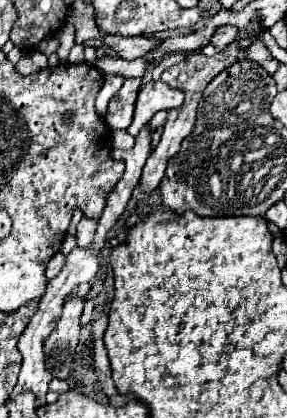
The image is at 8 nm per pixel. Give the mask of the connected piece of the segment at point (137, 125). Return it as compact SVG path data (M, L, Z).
M148 81L140 87L138 99L136 99L136 111L134 111L134 121L126 129L130 135L138 135L140 129L150 121L150 117L156 111L166 111L180 107L184 101L184 93L178 89L170 89L162 81Z

